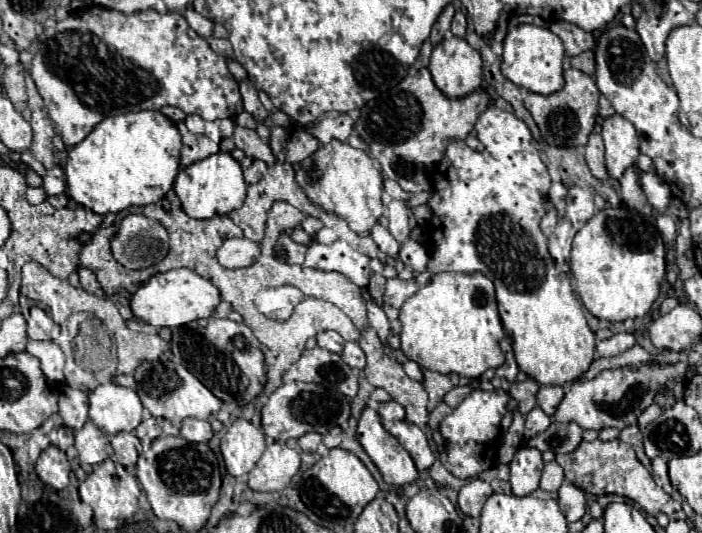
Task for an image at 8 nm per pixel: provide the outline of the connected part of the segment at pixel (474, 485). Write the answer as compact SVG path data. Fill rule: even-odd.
M469 479L461 489L459 489L459 509L465 513L465 515L471 515L471 517L479 517L481 515L481 509L487 501L487 497L493 493L491 485L487 481L481 481L481 479Z

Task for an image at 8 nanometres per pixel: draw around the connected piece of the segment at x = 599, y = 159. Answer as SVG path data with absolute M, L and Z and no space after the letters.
M591 133L591 135L589 135L589 143L587 143L587 147L585 147L585 159L587 159L587 165L589 165L591 173L593 173L597 179L601 179L601 181L605 181L605 179L609 177L609 175L607 175L607 167L605 167L605 157L603 157L603 153L605 153L605 147L603 147L601 135L599 135L599 133Z

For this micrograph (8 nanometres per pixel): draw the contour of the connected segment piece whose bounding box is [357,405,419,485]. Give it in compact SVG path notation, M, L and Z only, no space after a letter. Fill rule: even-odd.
M369 405L363 409L359 427L359 443L365 453L381 471L385 483L389 485L407 485L417 479L417 469L411 455L401 447L401 443L381 425L379 413Z

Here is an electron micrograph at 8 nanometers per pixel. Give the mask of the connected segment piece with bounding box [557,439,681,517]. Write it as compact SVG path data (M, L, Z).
M595 439L591 443L583 441L573 453L557 455L557 463L563 467L565 479L583 491L589 491L595 495L603 495L603 493L623 495L623 497L639 503L653 517L657 517L659 513L675 517L675 513L681 511L681 505L677 501L673 501L661 487L655 485L651 473L635 457L633 447L623 443L621 439L613 439L613 441Z

